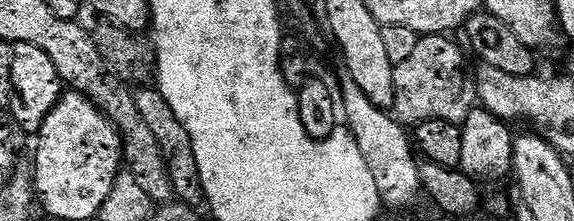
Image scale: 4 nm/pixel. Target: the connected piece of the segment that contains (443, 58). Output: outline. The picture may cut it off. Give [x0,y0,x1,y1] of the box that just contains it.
[392,35,478,127]

